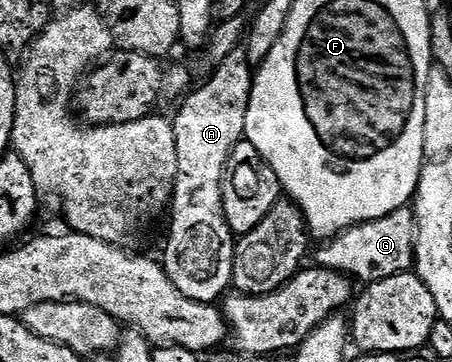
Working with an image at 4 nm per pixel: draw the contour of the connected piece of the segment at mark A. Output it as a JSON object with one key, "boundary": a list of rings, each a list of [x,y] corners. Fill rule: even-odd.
{"boundary":[[[238,49],[227,53],[221,64],[212,68],[210,75],[213,76],[198,91],[190,90],[180,100],[181,108],[178,109],[177,116],[172,116],[171,119],[175,129],[175,149],[179,153],[179,173],[175,177],[171,204],[173,220],[169,223],[169,240],[165,243],[163,266],[167,277],[171,277],[171,285],[175,285],[175,289],[179,289],[183,297],[200,303],[216,304],[230,290],[235,257],[235,236],[227,225],[223,209],[225,170],[229,154],[233,152],[237,143],[245,139],[247,109],[253,92],[255,71],[247,53],[243,49]]]}

